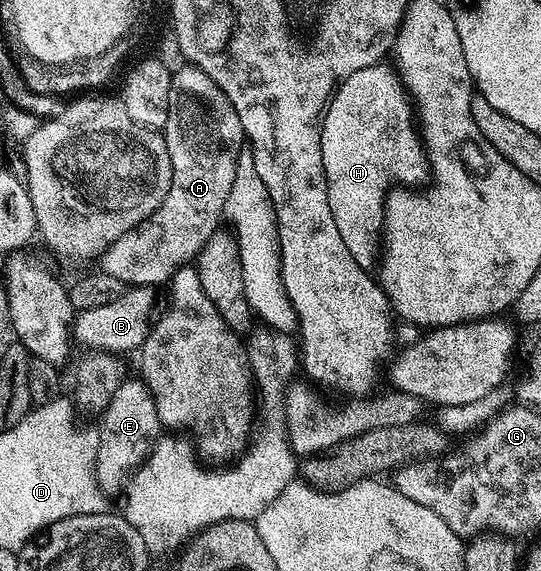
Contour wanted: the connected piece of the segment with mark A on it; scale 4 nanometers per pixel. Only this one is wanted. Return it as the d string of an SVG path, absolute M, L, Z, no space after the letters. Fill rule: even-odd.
M182 65L183 67L175 67L171 76L171 88L169 89L169 117L165 121L165 125L161 128L161 134L165 145L169 149L169 161L171 162L171 184L169 185L169 193L165 193L165 197L161 201L161 205L157 205L157 209L150 217L139 224L135 230L125 233L113 243L111 248L101 257L101 270L109 273L113 277L117 277L117 281L121 281L125 285L132 287L153 287L158 288L159 283L166 284L171 278L176 268L186 266L191 260L198 256L203 250L203 246L209 242L220 230L219 222L222 224L225 219L227 210L227 198L229 197L229 189L233 189L233 181L235 180L235 158L239 155L241 148L245 143L245 136L241 129L241 121L237 117L237 113L233 109L233 105L229 101L229 97L225 97L225 93L210 79L209 76L199 67L190 65Z

